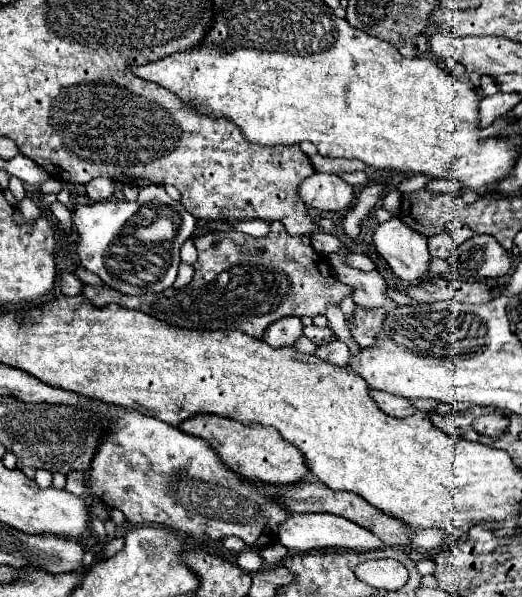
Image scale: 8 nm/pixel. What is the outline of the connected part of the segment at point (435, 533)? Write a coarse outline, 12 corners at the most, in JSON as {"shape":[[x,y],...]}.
{"shape":[[441,528],[417,530],[411,536],[417,548],[437,548],[445,542]]}

